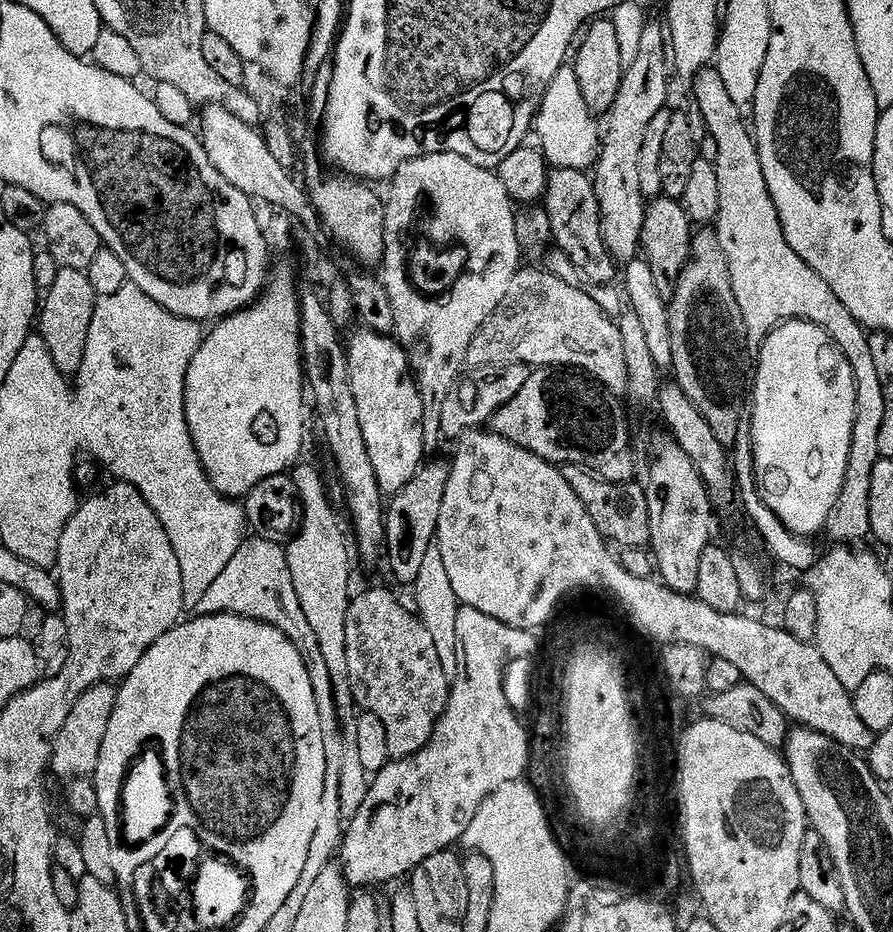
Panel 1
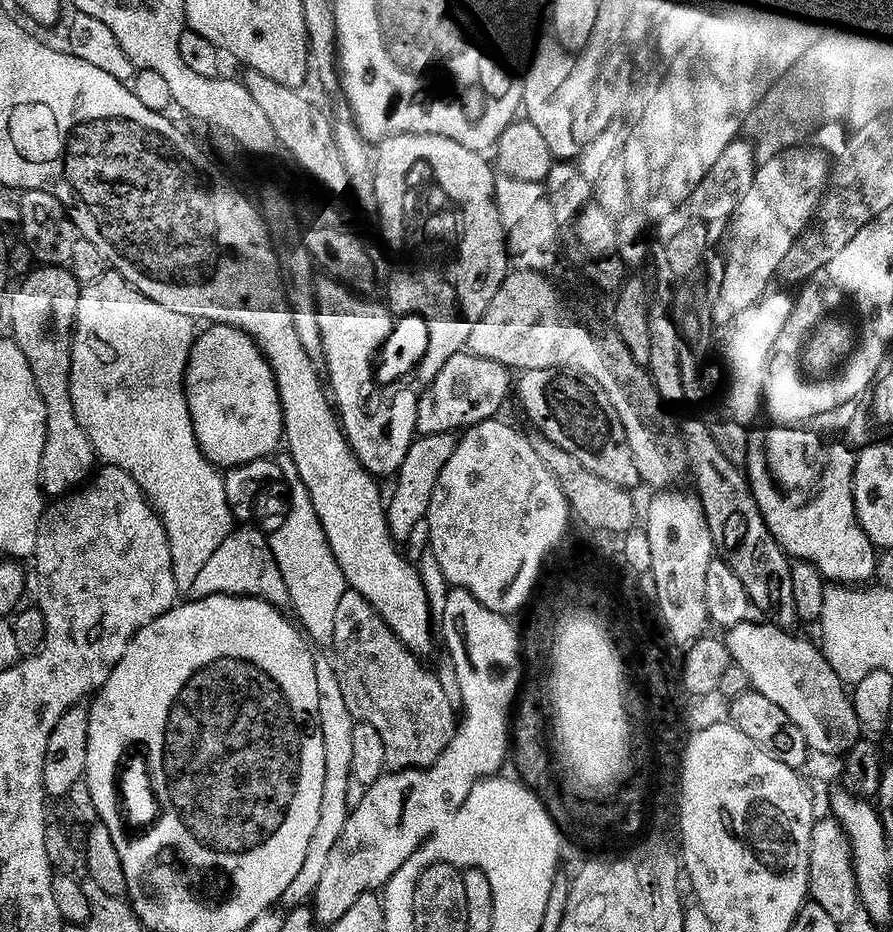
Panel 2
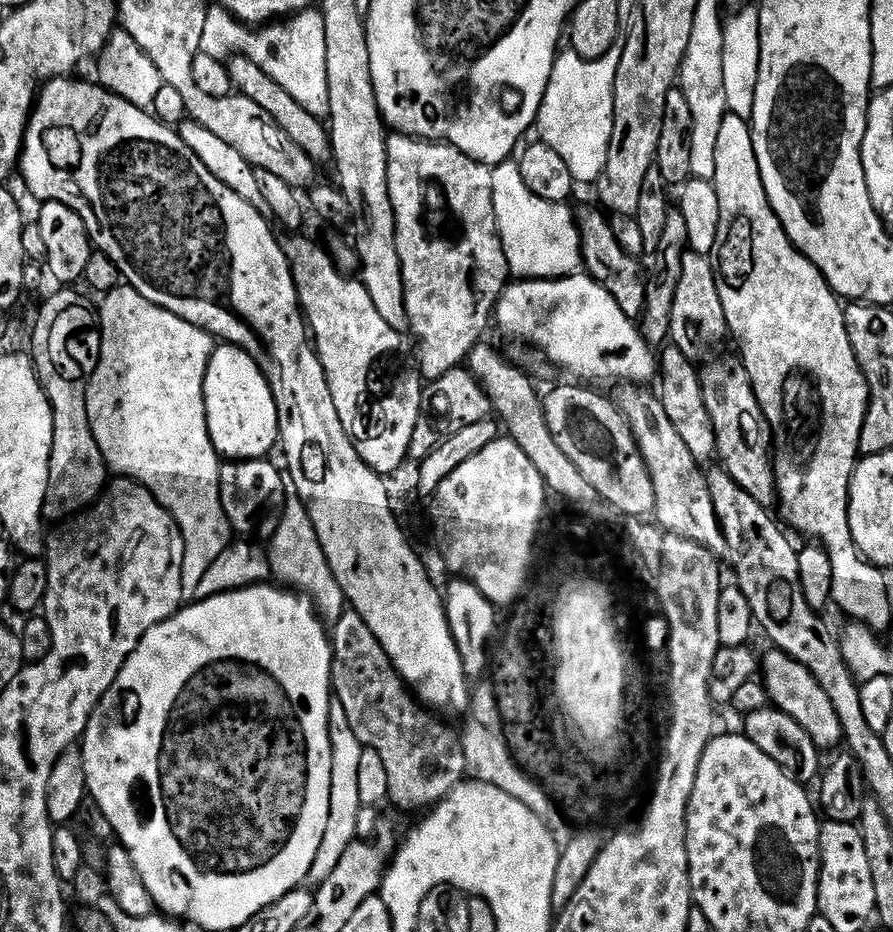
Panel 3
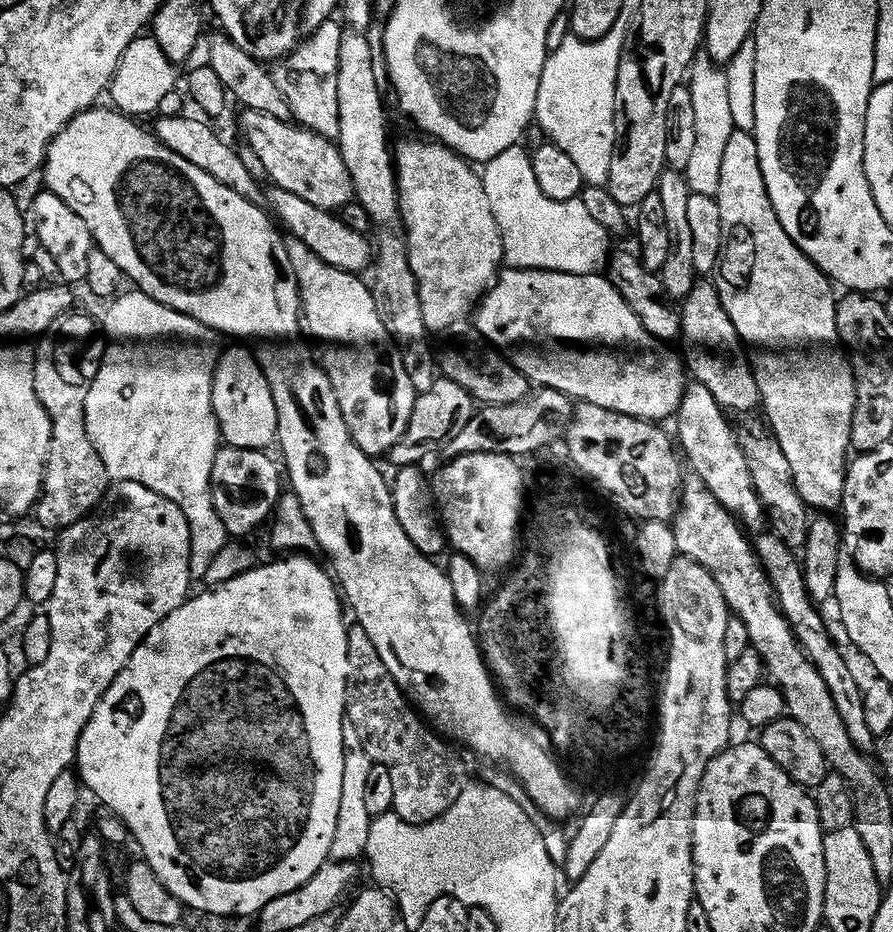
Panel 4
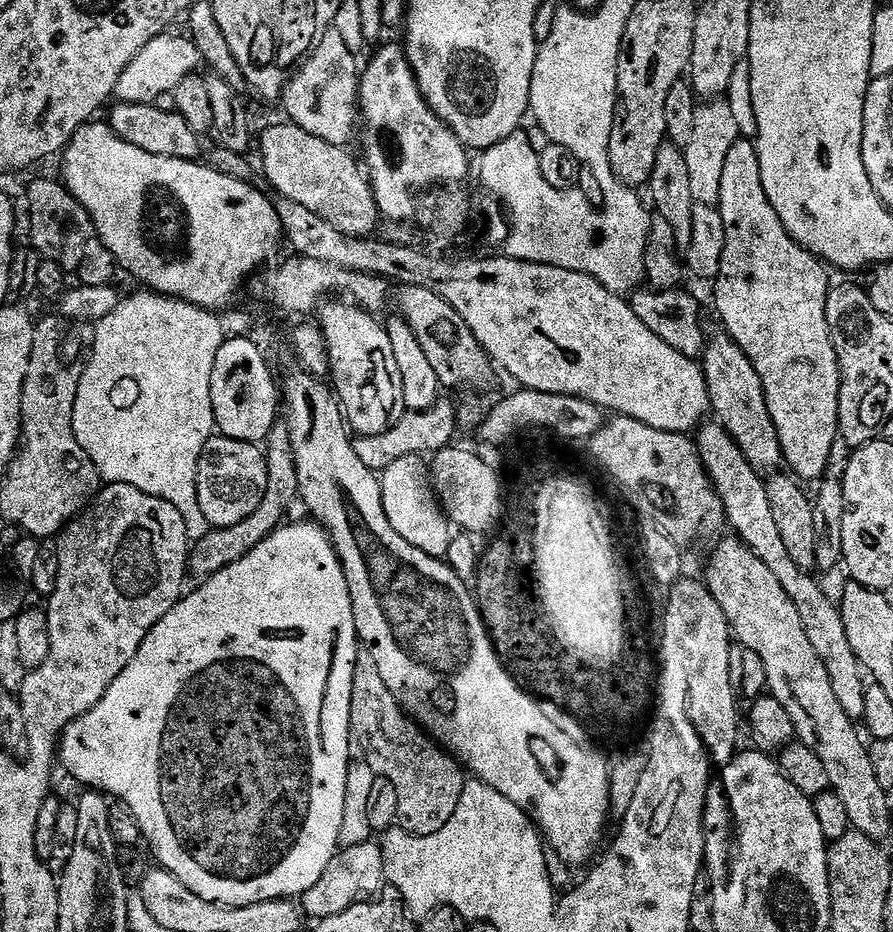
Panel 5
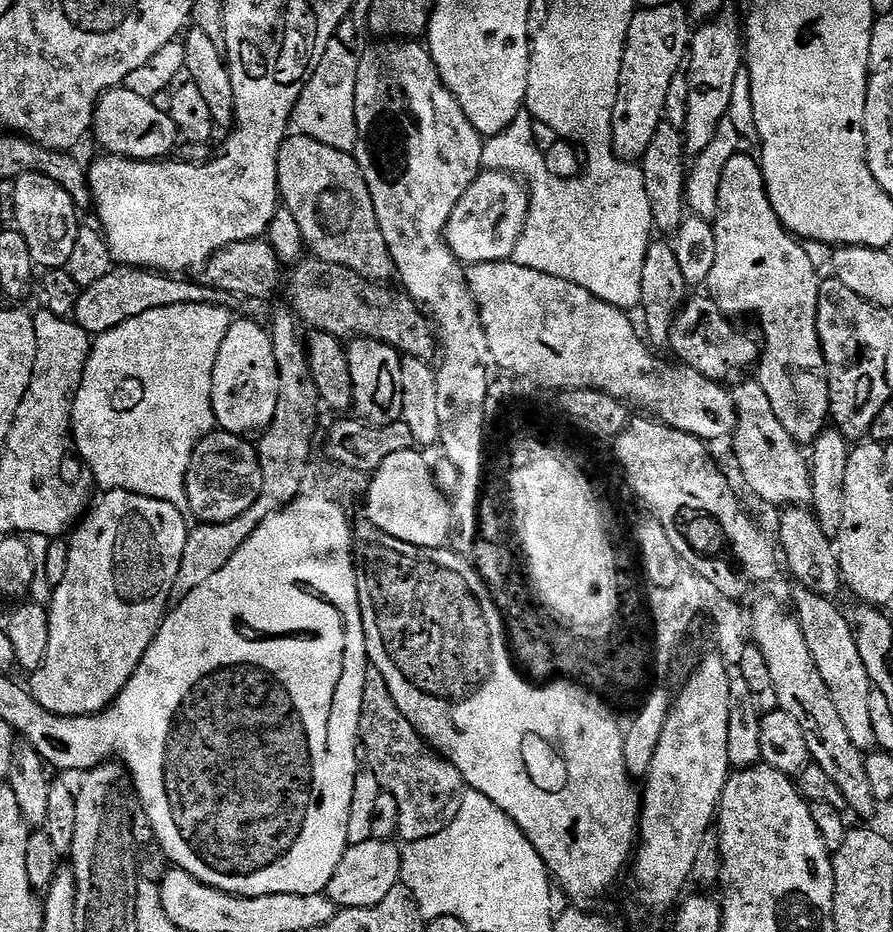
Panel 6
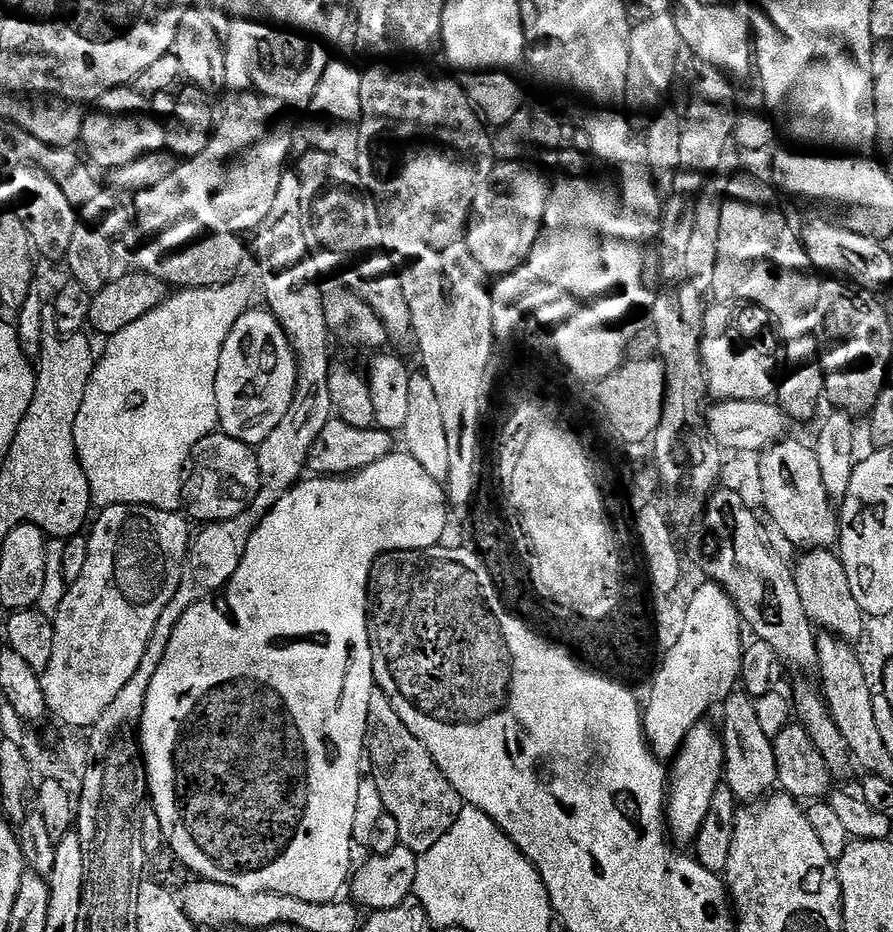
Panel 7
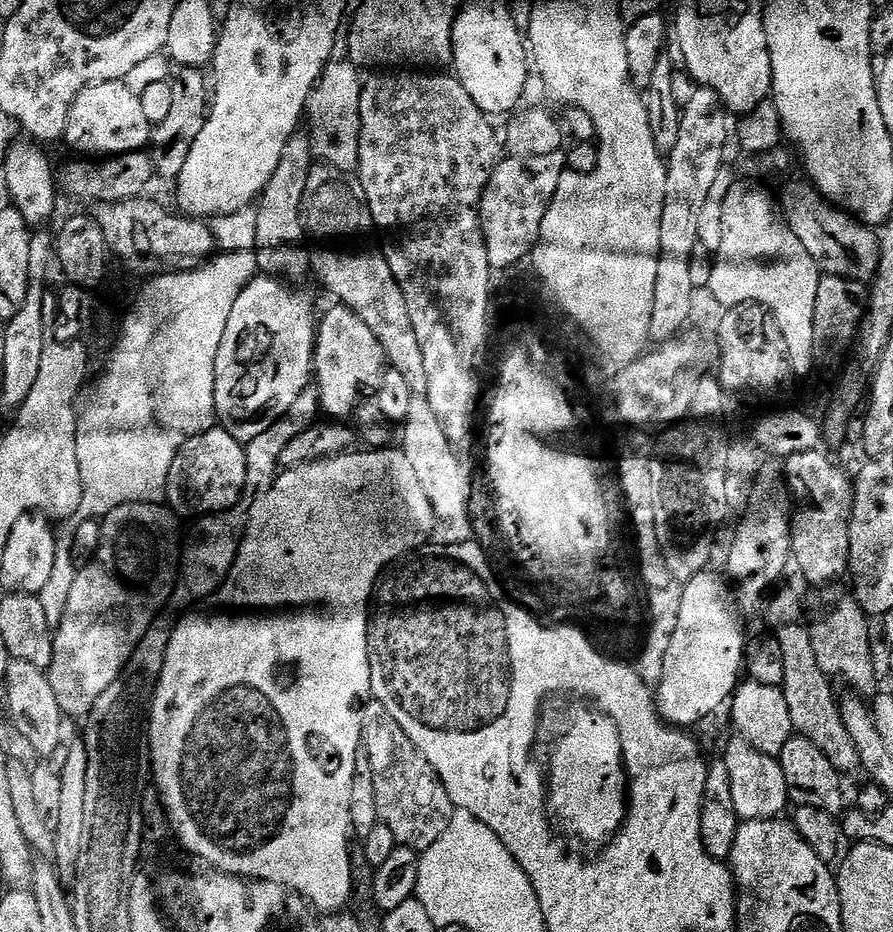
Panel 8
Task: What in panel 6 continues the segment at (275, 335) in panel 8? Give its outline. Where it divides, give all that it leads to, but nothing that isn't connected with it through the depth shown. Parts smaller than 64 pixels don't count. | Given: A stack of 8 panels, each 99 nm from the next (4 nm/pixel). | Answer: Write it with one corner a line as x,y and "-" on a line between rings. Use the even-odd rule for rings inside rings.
233,319
226,338
222,338
222,350
218,350
212,375
212,409
217,425
237,434
263,433
274,418
279,393
278,362
274,362
269,329
252,320

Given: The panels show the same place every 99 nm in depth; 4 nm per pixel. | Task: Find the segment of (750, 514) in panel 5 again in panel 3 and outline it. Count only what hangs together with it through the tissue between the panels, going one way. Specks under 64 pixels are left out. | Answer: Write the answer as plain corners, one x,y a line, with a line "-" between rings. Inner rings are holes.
675,346
665,347
658,356
658,395
662,406
666,406
666,414
670,422
674,422
674,430
686,442
690,454
702,466
707,465
708,459
716,456
716,439
714,438
714,426
710,422
710,414
706,410
706,402
702,398
702,386
697,365
682,350

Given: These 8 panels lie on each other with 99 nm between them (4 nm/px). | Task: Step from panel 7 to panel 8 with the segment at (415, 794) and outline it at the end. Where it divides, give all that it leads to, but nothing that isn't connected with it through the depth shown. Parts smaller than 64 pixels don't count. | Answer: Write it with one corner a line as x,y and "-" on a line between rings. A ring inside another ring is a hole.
374,698
364,707
362,746
366,754
370,754
380,823
390,828
399,847
423,850
434,846
434,842
446,834
446,826
450,826
454,811
450,794
446,794
446,786
442,786
434,766
430,766
418,746
410,742
406,730
402,730
402,726
394,722
390,710

